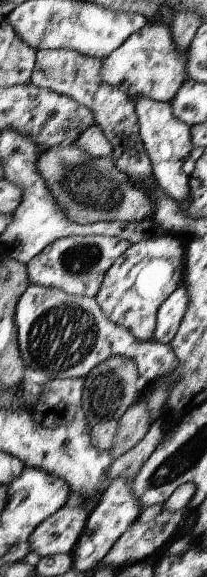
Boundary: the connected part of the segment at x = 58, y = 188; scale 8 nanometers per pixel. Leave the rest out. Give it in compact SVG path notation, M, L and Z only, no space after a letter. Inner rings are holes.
M76 141L70 145L44 148L35 165L66 217L77 224L99 221L135 222L152 215L154 205L148 193L137 188L126 176L121 176L112 160L88 157Z

